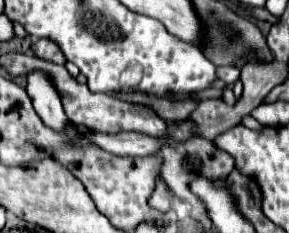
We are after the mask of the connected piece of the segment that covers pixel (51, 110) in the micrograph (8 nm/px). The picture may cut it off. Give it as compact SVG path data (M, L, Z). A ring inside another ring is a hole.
M32 72L28 76L26 90L28 90L28 96L34 104L36 114L42 118L42 122L48 128L60 132L62 128L68 128L72 124L62 110L62 102L60 102L56 88L50 84L50 78L44 72Z

